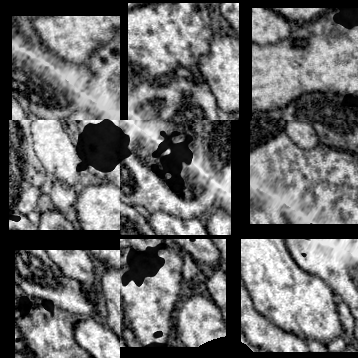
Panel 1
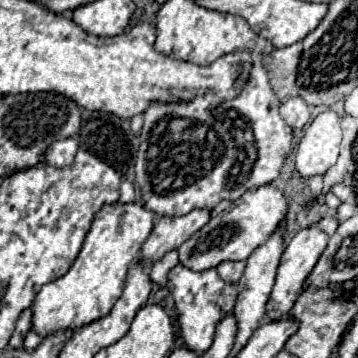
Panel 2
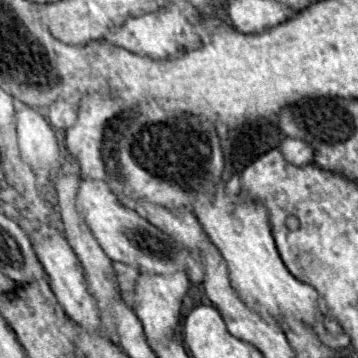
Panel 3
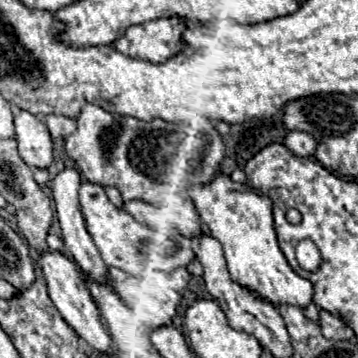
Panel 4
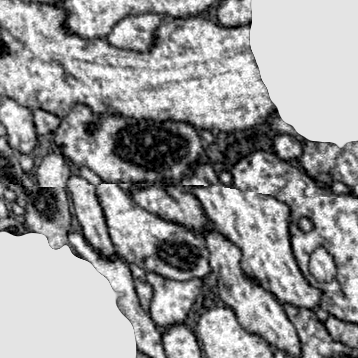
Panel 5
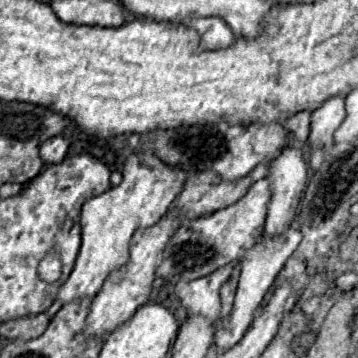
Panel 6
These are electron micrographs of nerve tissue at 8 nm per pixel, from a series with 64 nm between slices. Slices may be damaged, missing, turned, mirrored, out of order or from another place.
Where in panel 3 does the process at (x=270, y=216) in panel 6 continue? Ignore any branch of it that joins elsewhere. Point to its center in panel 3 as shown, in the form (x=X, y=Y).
(x=99, y=269)

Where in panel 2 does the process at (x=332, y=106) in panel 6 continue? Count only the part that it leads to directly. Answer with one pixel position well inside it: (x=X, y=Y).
(x=317, y=151)

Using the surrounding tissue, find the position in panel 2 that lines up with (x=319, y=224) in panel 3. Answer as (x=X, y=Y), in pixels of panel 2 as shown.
(x=38, y=224)

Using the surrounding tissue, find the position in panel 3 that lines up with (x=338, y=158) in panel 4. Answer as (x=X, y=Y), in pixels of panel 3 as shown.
(x=337, y=164)

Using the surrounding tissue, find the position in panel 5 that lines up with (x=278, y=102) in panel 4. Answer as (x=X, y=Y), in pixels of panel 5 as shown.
(x=262, y=107)

